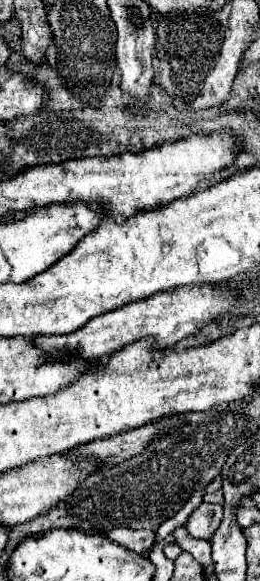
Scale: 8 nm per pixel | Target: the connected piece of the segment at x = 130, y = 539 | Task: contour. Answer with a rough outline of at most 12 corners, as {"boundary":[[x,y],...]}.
{"boundary":[[112,529],[106,537],[134,553],[154,543],[154,531]]}

